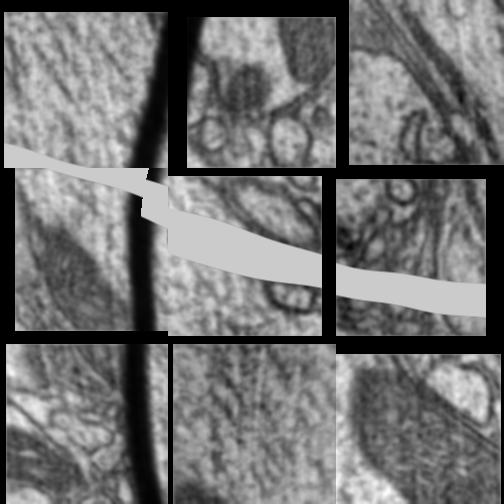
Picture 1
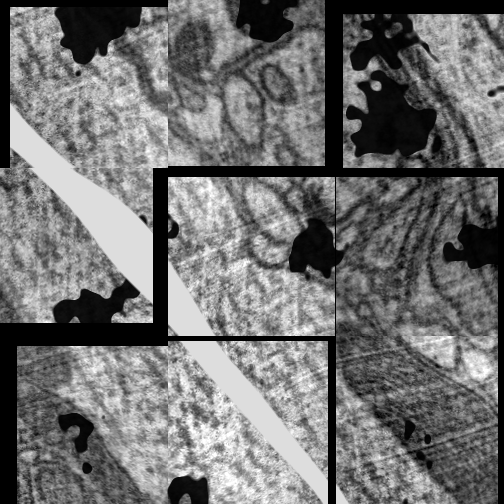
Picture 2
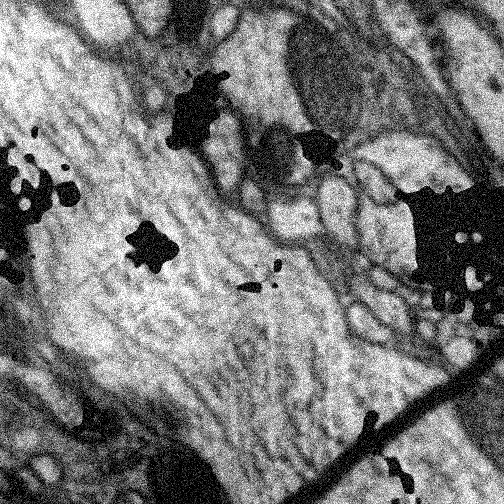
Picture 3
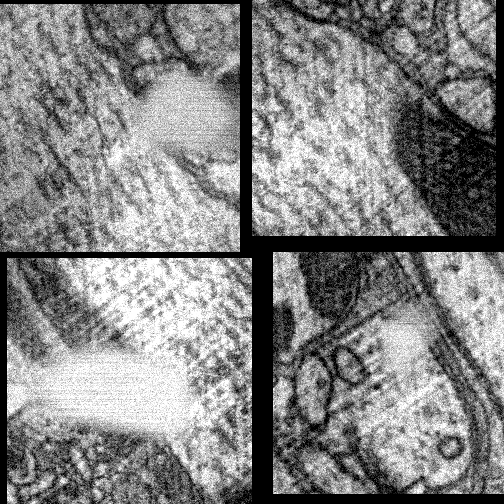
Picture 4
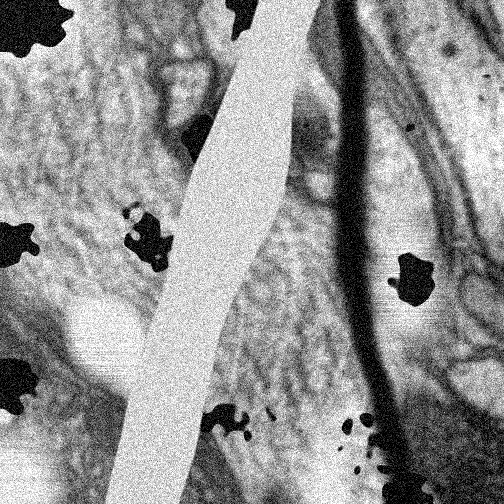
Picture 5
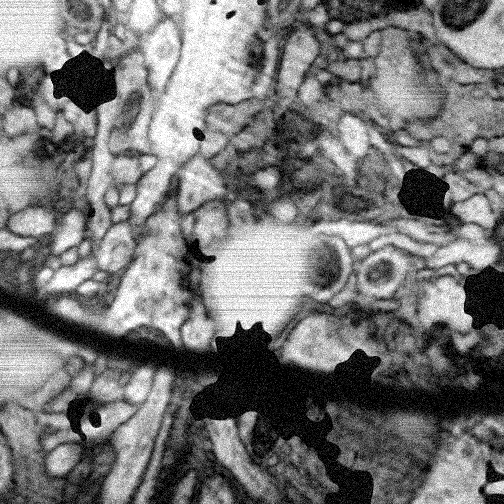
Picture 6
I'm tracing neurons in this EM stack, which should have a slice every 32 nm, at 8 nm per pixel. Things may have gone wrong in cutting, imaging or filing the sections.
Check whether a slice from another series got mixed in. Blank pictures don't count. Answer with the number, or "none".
6

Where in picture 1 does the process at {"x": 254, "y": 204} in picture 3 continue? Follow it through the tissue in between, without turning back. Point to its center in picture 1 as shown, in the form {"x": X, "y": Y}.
{"x": 214, "y": 133}

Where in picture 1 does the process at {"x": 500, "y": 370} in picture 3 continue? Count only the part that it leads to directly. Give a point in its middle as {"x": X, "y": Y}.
{"x": 466, "y": 390}

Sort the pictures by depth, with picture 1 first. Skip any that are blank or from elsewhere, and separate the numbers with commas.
1, 2, 4, 5, 3

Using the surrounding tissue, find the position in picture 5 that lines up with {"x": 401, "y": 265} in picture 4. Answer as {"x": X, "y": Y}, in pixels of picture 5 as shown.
{"x": 368, "y": 38}

